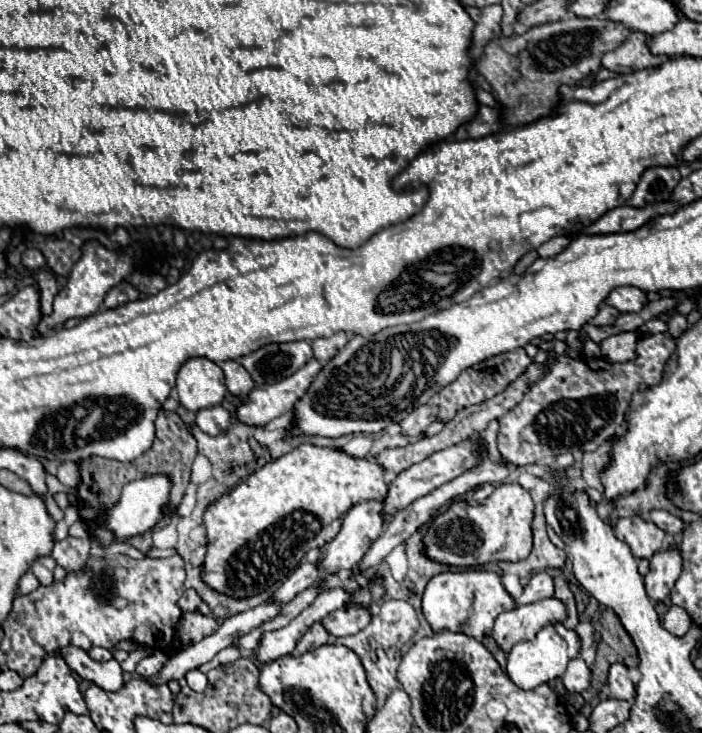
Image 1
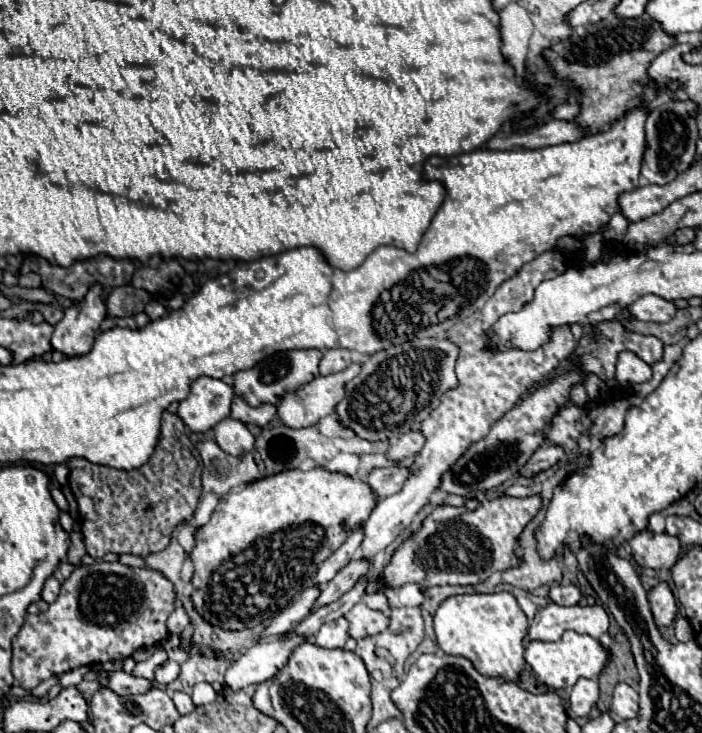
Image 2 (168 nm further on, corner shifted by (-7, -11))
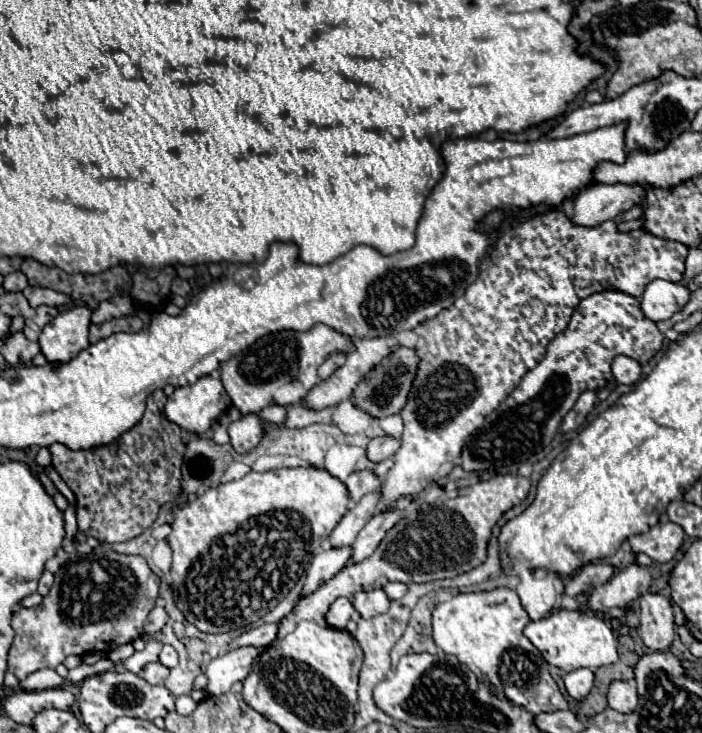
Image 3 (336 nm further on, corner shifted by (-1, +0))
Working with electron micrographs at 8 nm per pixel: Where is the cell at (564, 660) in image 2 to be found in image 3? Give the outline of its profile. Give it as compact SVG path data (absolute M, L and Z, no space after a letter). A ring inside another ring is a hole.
M578 609L574 611L556 611L550 617L530 621L524 627L524 635L540 649L544 659L554 665L562 667L564 671L588 667L588 669L598 669L602 665L610 665L618 661L618 651L616 651L616 637L612 629L598 617L580 613Z

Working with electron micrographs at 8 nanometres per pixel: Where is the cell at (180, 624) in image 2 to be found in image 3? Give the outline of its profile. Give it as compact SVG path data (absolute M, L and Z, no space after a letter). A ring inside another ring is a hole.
M156 605L156 607L150 611L148 619L144 621L144 633L146 633L146 635L158 633L158 631L166 625L166 621L168 621L168 615L164 613L164 607L162 607L162 605Z

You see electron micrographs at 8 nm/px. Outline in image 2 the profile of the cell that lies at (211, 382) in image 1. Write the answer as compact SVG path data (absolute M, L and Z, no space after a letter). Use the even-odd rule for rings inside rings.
M200 376L192 382L188 398L180 402L178 416L192 432L206 432L230 416L234 388L222 380Z

